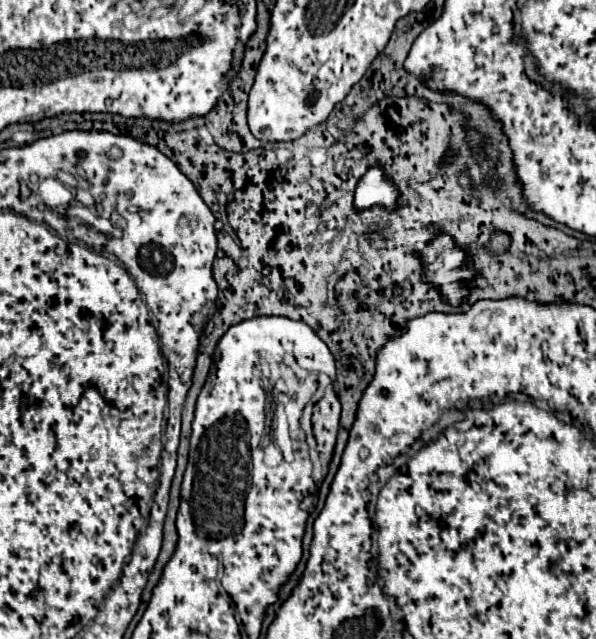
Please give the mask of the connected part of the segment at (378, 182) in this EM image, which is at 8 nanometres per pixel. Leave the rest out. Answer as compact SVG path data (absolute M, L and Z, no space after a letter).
M372 167L358 181L354 207L366 209L366 207L372 207L372 205L382 205L388 211L392 211L392 209L398 207L396 199L398 199L398 189L394 187L394 183L384 175L384 171L380 167Z

